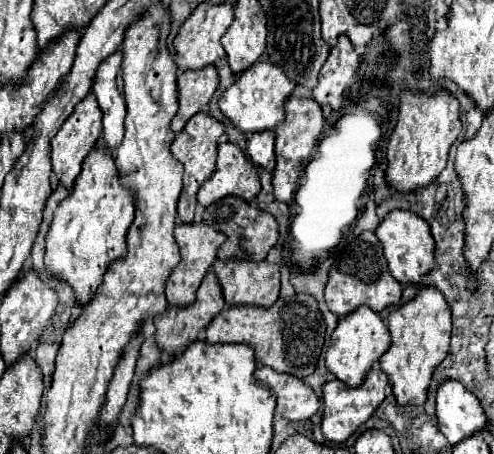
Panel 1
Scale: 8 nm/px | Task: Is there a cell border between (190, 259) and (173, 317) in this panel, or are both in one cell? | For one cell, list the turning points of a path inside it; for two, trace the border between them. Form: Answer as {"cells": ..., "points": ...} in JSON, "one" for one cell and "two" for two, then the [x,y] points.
{"cells":"two","points":[[168,306],[186,307],[193,303],[205,275],[210,270]]}

